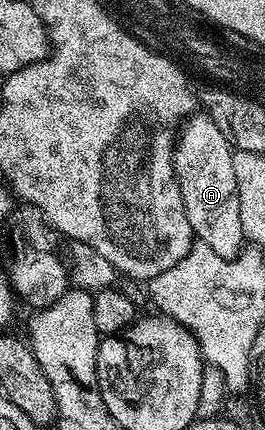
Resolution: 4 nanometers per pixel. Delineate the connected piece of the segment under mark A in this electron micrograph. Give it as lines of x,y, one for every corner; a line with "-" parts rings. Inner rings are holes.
197,111
182,122
179,142
174,148
173,168
183,195
187,221
194,236
213,249
219,257
236,259
243,249
237,179
233,169
234,148
209,115

